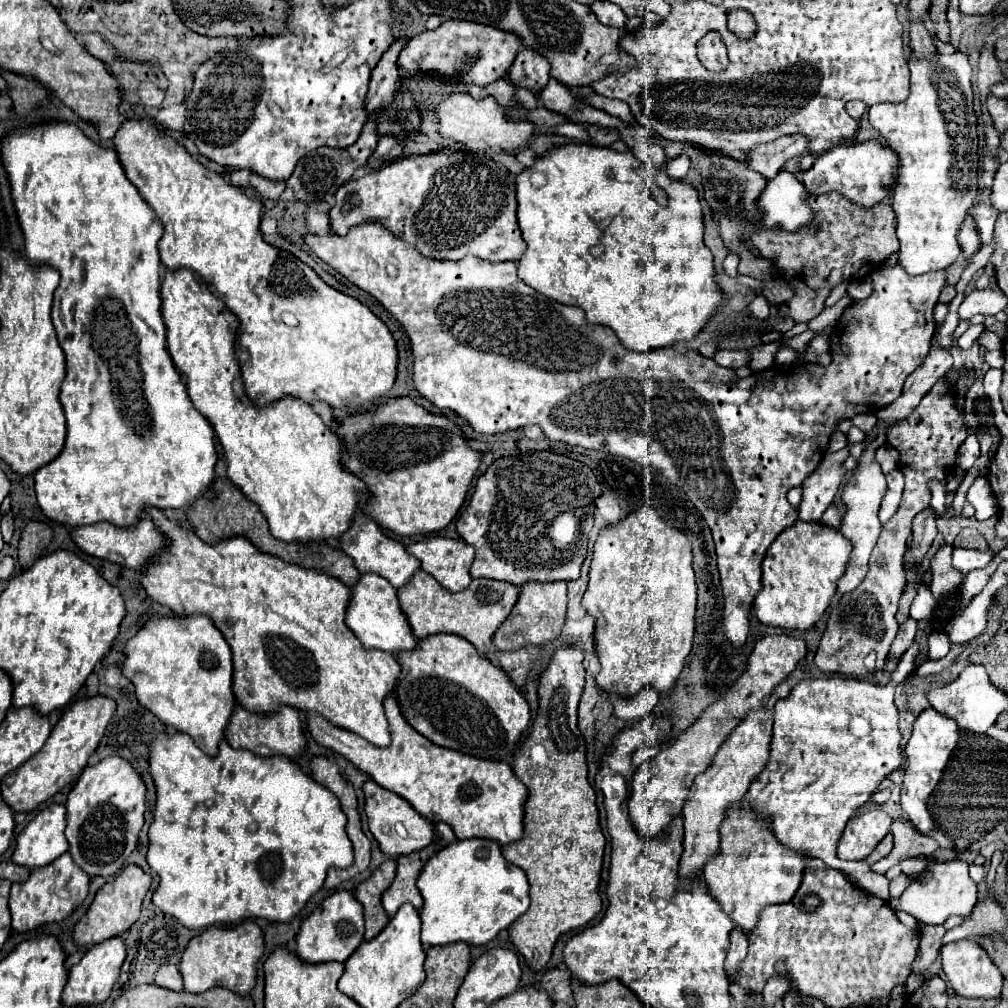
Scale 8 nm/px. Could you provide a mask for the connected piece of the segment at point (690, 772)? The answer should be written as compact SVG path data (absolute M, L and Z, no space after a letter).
M768 635L756 641L756 647L752 655L748 657L746 671L738 677L738 681L728 689L728 693L718 699L716 703L708 705L702 711L702 717L686 729L670 747L662 749L652 761L644 763L632 781L632 797L628 803L632 823L638 827L642 837L650 839L662 833L664 825L670 823L676 815L680 815L684 797L694 783L694 777L702 771L706 771L720 749L720 745L726 741L726 737L732 733L732 729L744 719L744 715L750 709L764 707L766 697L772 693L772 689L788 677L798 665L798 661L806 655L806 643L802 639L790 637L790 635Z

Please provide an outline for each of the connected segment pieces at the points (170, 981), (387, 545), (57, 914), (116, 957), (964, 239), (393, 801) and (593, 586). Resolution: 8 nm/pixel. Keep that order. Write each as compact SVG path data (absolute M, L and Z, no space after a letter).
M162 965L154 975L154 983L160 987L168 987L174 991L182 991L182 975L176 965Z
M356 513L350 529L344 535L340 535L338 541L340 541L342 551L348 557L352 557L352 561L360 573L378 573L380 577L388 579L392 583L392 587L396 587L396 589L400 589L404 583L408 583L410 577L420 569L420 561L414 555L406 553L402 543L386 537L382 533L380 525L374 519L370 519L366 513Z
M70 853L60 855L56 863L48 867L38 867L38 871L30 871L30 879L26 883L12 885L10 891L10 915L12 915L12 931L26 933L34 931L40 925L62 921L74 913L74 909L86 899L88 895L90 877L76 867Z
M112 937L110 941L90 947L86 955L80 959L80 963L70 969L70 977L62 993L62 1005L68 1005L68 1007L102 1005L108 999L114 983L118 981L124 957L126 957L126 945L122 937Z
M968 215L960 227L960 233L958 233L958 243L960 243L960 249L962 249L962 255L970 261L972 255L980 249L982 241L980 241L980 235L978 235L978 229L976 229L976 223L974 219Z
M368 779L364 783L364 795L366 795L366 817L368 817L368 829L374 835L374 839L378 841L382 853L390 855L390 857L400 857L400 855L408 855L414 853L422 847L426 847L432 837L434 837L434 825L424 819L422 815L418 815L412 805L408 801L404 801L400 795L386 791L384 787L380 787L378 783L374 783L372 779Z
M650 505L630 511L616 525L602 527L594 543L584 607L596 619L596 643L602 667L596 681L602 689L622 697L638 695L644 685L652 685L658 693L670 691L684 669L694 637L696 581L692 571L692 547L686 535L664 523Z

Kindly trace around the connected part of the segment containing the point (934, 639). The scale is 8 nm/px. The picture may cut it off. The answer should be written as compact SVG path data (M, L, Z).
M935 631L928 638L928 658L938 660L950 651L950 642L943 631Z

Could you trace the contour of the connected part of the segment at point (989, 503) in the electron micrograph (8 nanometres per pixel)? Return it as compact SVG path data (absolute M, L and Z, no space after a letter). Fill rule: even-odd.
M986 476L976 479L967 493L966 501L972 503L978 520L987 520L998 513L998 501Z

